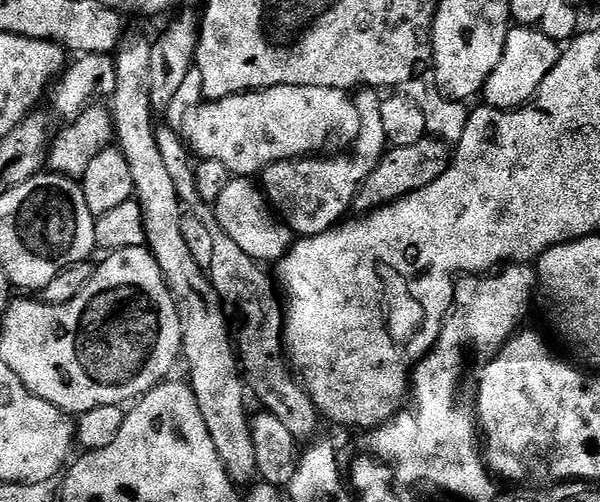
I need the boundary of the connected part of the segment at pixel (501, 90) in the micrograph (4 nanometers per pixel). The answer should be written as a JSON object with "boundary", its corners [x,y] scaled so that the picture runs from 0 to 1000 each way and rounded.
{"boundary":[[[893,54],[848,56],[843,94],[837,102],[837,118],[830,118],[830,133],[810,157],[803,179],[812,207],[822,217],[865,217],[892,195],[893,183],[903,173],[910,149],[930,125],[935,92],[918,82],[908,66]]]}

